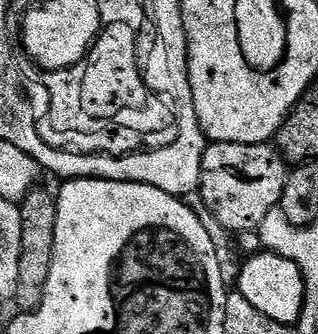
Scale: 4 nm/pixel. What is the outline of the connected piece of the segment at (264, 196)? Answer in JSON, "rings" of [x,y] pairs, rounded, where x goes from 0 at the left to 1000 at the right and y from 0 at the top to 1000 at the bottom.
{"rings":[[[660,425],[635,470],[635,605],[651,635],[704,686],[736,701],[808,692],[830,647],[843,647],[843,635],[884,608],[903,518],[903,488],[858,434],[767,437],[726,425]]]}

